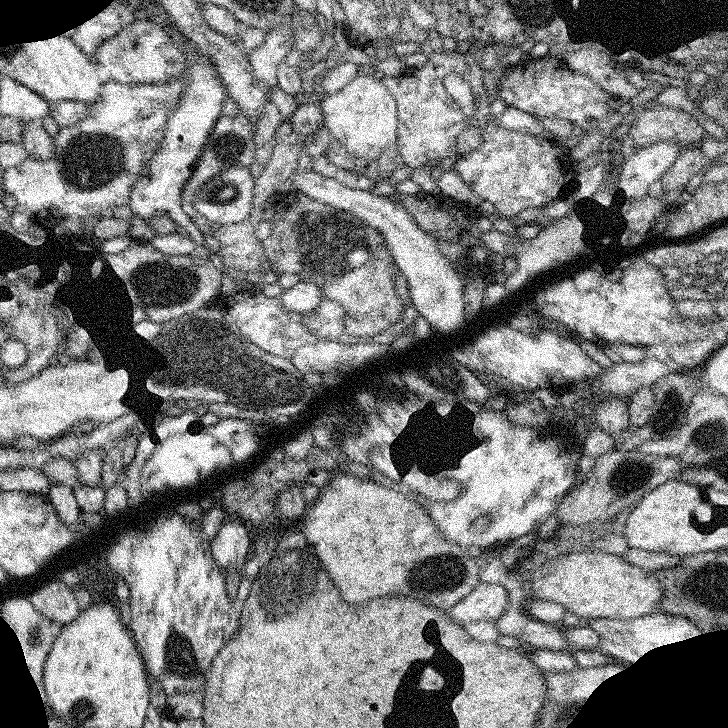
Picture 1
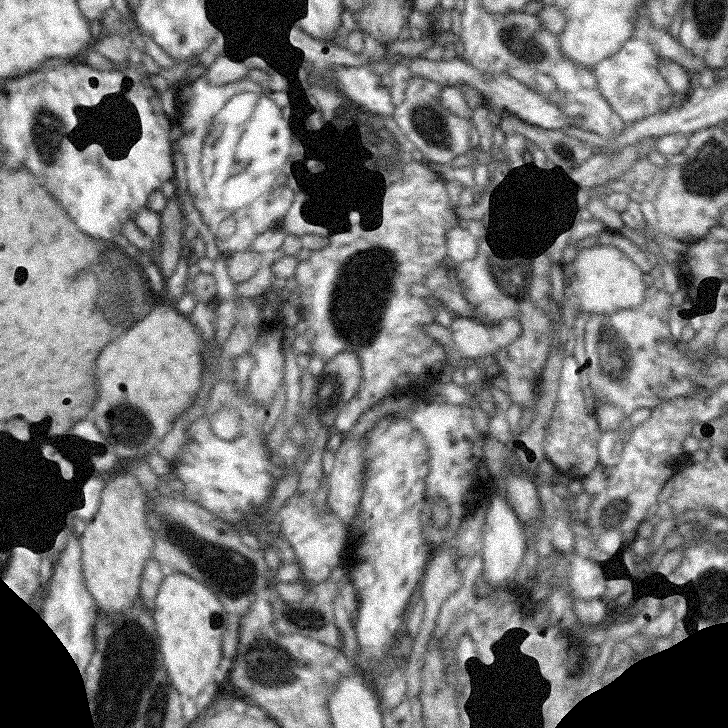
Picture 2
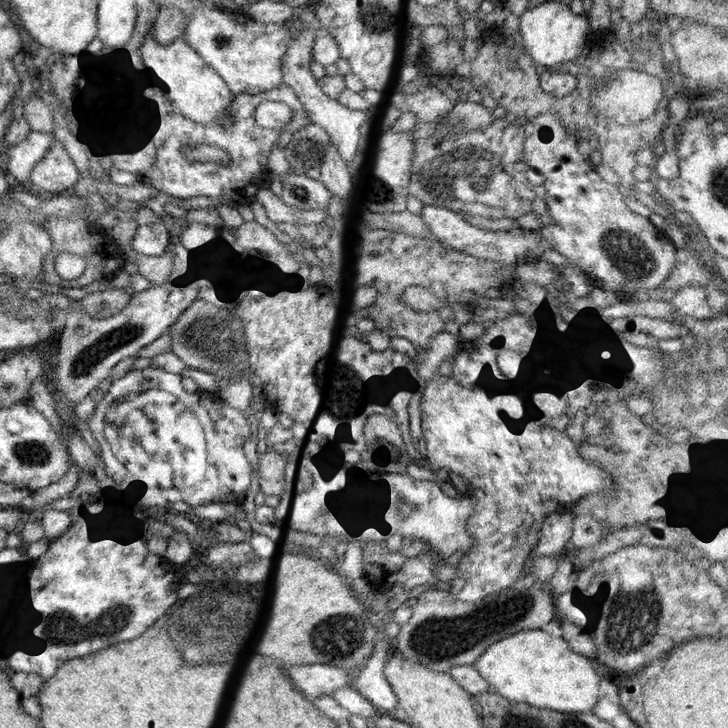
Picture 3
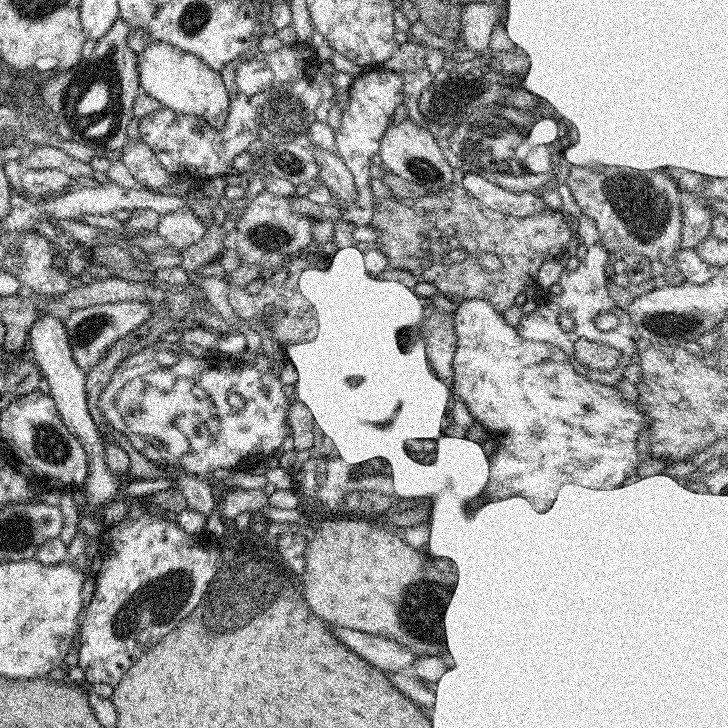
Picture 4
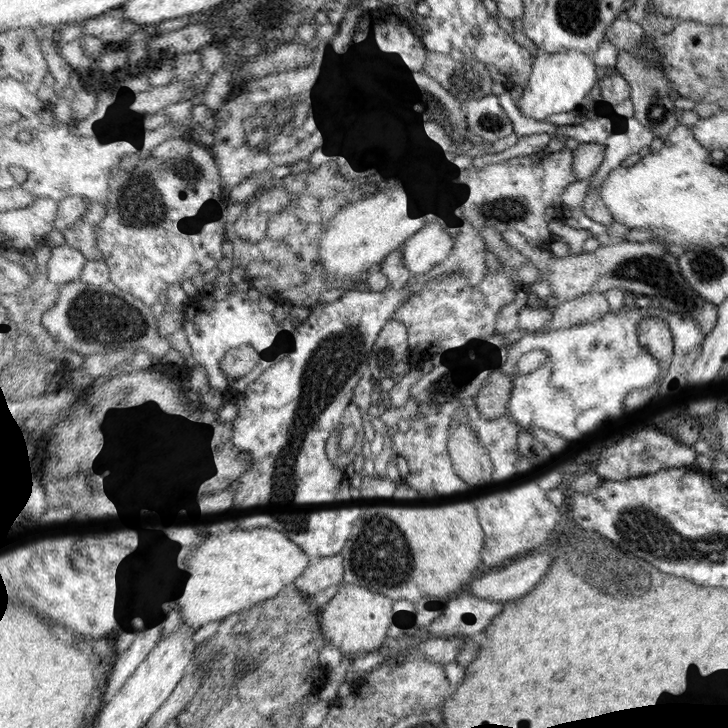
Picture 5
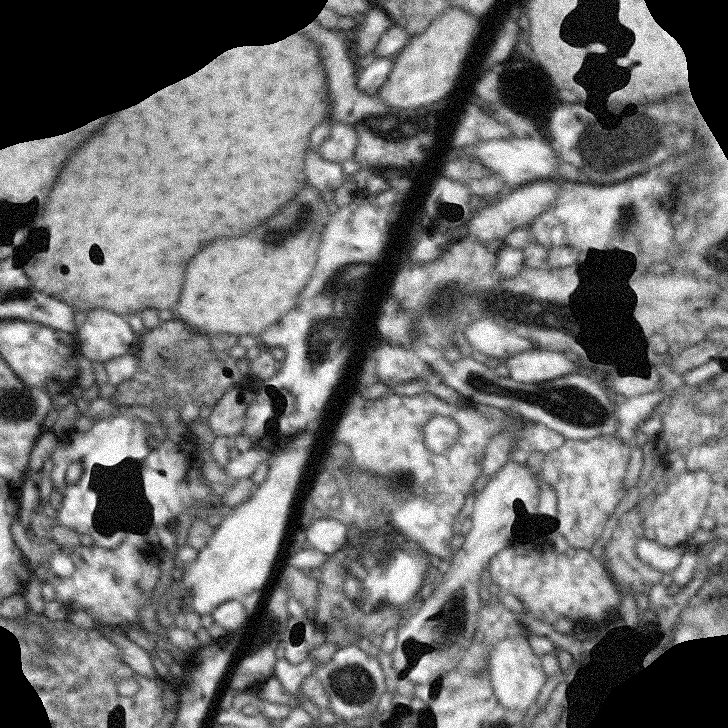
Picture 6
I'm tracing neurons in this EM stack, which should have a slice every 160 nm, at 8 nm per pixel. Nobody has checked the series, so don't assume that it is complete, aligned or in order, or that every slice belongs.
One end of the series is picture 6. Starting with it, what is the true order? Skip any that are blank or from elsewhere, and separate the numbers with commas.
6, 1, 2, 3, 4, 5

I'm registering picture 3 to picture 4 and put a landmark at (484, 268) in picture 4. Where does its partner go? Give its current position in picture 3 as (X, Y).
(414, 303)

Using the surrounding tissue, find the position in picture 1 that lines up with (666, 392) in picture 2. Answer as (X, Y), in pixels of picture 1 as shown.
(465, 79)

